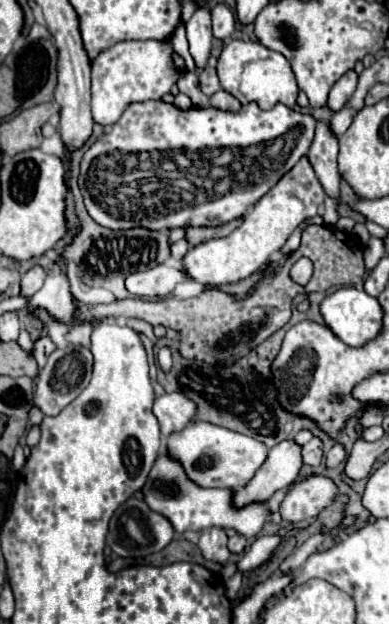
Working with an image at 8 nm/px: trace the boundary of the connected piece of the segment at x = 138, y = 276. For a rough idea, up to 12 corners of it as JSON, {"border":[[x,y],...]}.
{"border":[[157,265],[125,277],[137,297],[165,297],[181,281],[181,269]]}

